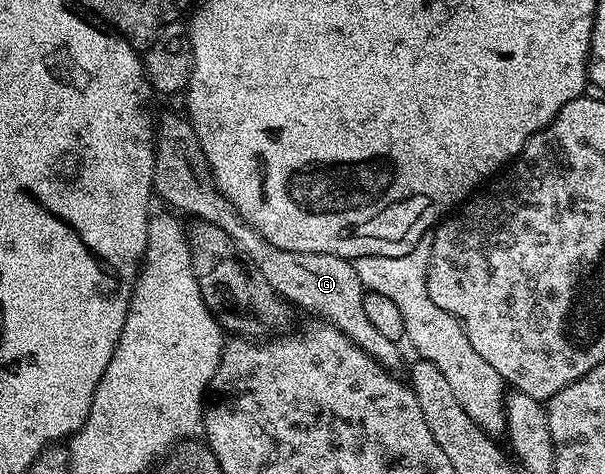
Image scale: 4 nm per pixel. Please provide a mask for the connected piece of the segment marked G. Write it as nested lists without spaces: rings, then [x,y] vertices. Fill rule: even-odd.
[[[182,113],[169,114],[163,119],[161,116],[156,123],[154,195],[162,198],[167,208],[183,216],[191,215],[191,220],[203,219],[216,225],[216,229],[224,229],[224,233],[228,233],[228,237],[232,237],[232,241],[236,241],[236,245],[249,257],[252,265],[264,273],[268,285],[272,285],[272,289],[276,289],[287,303],[312,311],[316,314],[313,316],[340,329],[340,333],[347,335],[387,371],[397,372],[402,363],[399,344],[384,337],[368,321],[364,313],[364,288],[353,262],[328,253],[296,253],[272,245],[252,225],[245,223],[238,210],[220,193],[189,118]]]

